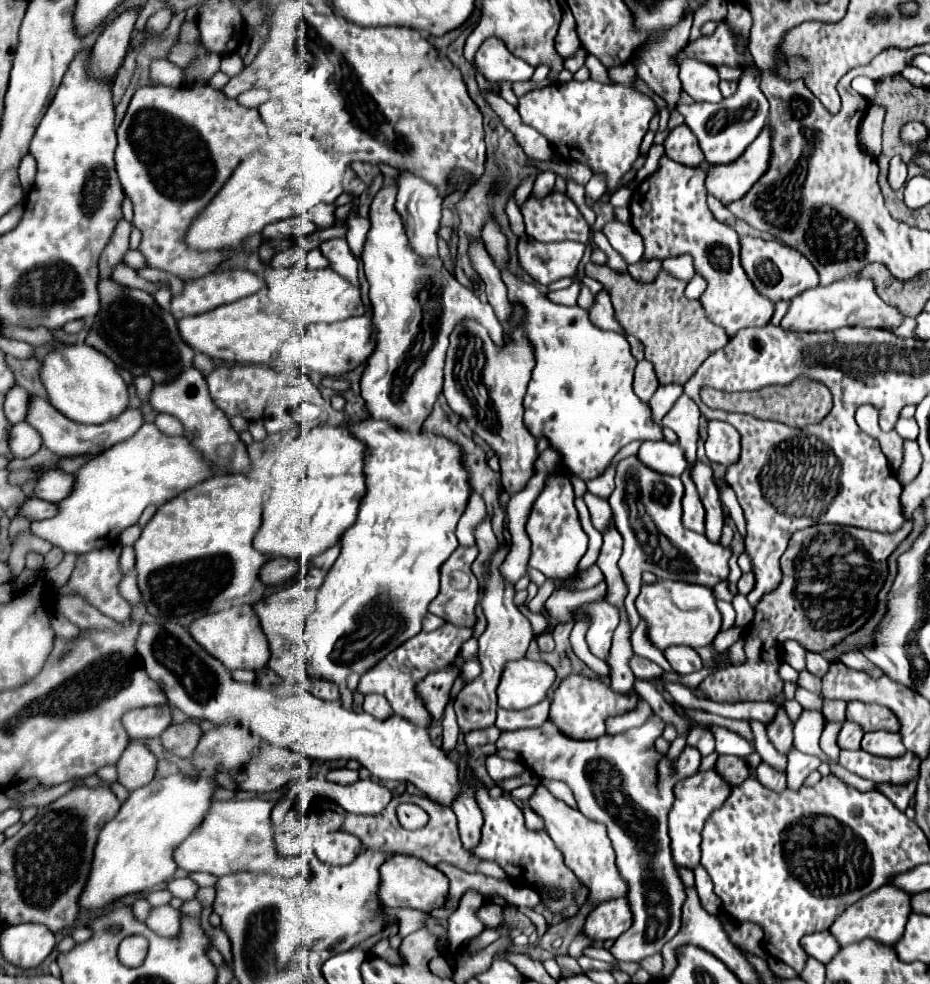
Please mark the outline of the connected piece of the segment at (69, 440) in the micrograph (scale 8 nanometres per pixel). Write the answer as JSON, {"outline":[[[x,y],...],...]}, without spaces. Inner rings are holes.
{"outline":[[[30,396],[30,404],[28,404],[28,412],[26,412],[26,422],[40,432],[42,442],[44,442],[44,446],[48,450],[52,450],[56,456],[68,458],[68,456],[82,456],[82,454],[92,454],[92,452],[108,450],[114,444],[124,442],[126,438],[130,438],[144,424],[144,416],[142,416],[142,412],[138,408],[128,408],[118,418],[114,418],[114,420],[110,420],[106,424],[88,426],[88,424],[78,424],[74,420],[68,420],[56,408],[52,408],[52,404],[46,398]]]}

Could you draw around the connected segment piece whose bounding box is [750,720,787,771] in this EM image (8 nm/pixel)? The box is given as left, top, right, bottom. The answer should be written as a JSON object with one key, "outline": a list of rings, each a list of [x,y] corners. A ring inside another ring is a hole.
{"outline":[[[750,720],[750,727],[755,738],[756,750],[761,758],[774,768],[786,771],[787,757],[779,753],[769,741],[765,725],[759,721]]]}

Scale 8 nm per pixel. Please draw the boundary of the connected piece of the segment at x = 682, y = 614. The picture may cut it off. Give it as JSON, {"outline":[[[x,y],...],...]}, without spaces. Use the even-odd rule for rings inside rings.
{"outline":[[[672,580],[642,584],[642,590],[636,598],[636,608],[640,616],[648,622],[648,638],[660,650],[676,644],[684,644],[690,648],[708,646],[720,632],[722,624],[722,616],[716,606],[716,596],[712,588],[704,588],[700,584],[672,582]]]}

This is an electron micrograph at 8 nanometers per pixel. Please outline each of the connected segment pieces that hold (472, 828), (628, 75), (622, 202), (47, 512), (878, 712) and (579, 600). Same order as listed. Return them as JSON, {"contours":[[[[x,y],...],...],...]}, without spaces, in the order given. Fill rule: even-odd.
{"contours":[[[[464,788],[464,796],[460,796],[456,804],[452,804],[452,810],[458,816],[458,828],[464,848],[474,848],[480,842],[480,828],[484,820],[476,800],[472,800],[472,788]]],[[[622,64],[620,68],[610,68],[608,70],[608,78],[616,84],[630,84],[634,80],[636,72],[634,72],[634,66],[632,64]]],[[[628,186],[620,188],[620,192],[614,192],[612,198],[610,198],[610,204],[612,206],[628,206],[632,196],[632,190]]],[[[30,498],[24,506],[22,506],[22,516],[28,520],[44,520],[44,518],[52,518],[56,516],[58,506],[40,498]]],[[[850,702],[846,710],[846,718],[860,724],[864,732],[874,732],[874,730],[888,730],[888,732],[898,732],[900,722],[896,720],[896,714],[890,708],[878,706],[878,704],[868,704],[868,702]]],[[[600,582],[598,586],[582,592],[566,592],[566,590],[554,590],[552,596],[546,600],[544,608],[550,618],[554,618],[558,624],[568,624],[574,620],[576,610],[594,600],[602,600],[606,594],[606,582]]]]}

